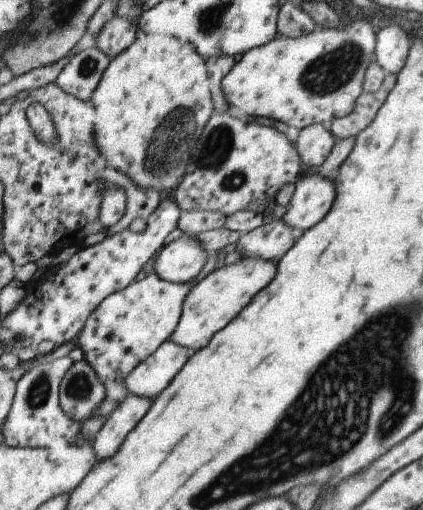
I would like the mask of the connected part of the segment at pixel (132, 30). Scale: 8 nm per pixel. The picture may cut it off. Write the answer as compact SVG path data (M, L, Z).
M116 16L104 26L95 41L106 55L114 59L118 53L128 50L137 41L137 33L134 21Z

